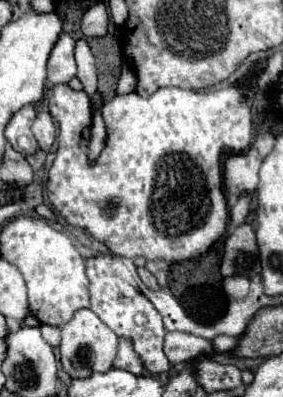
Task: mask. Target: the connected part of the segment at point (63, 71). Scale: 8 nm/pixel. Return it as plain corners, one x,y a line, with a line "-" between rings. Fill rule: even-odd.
60,33
48,59
48,81
52,85
68,83
74,75
76,75
74,39
68,33

